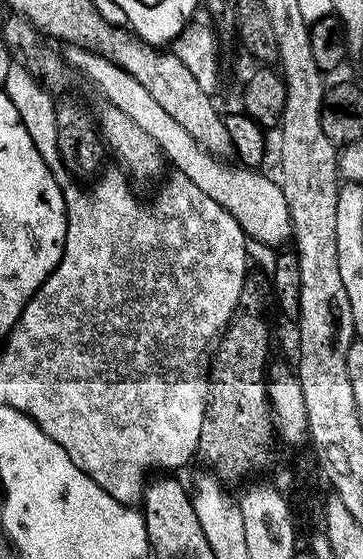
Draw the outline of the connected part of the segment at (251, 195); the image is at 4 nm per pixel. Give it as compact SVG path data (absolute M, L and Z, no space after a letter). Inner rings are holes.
M75 44L63 47L62 57L71 69L83 72L105 95L105 101L118 110L122 110L132 122L136 123L143 131L147 131L152 139L160 146L163 157L173 165L172 168L184 174L190 182L195 183L200 190L212 198L214 202L224 206L232 218L246 233L251 241L259 240L262 244L282 244L291 239L290 211L288 202L284 202L284 190L277 179L269 180L262 170L255 170L245 166L235 166L224 161L221 157L212 155L203 150L190 135L184 126L177 124L163 109L157 105L152 94L141 86L132 75L116 66L110 59L104 58L95 52ZM234 167L234 168L233 168Z

